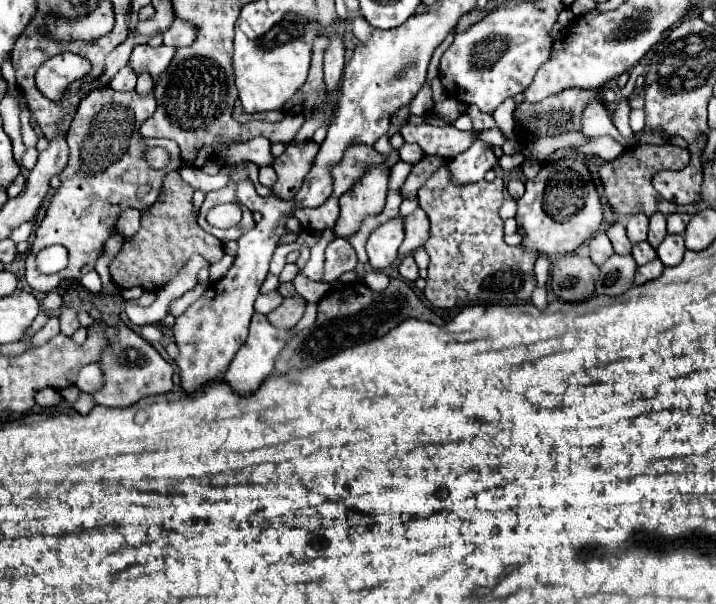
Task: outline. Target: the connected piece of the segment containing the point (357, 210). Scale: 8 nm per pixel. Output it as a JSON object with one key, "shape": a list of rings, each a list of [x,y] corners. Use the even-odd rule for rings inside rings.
{"shape":[[[393,150],[385,164],[375,166],[361,178],[359,184],[355,184],[355,190],[347,192],[341,196],[341,214],[337,218],[337,226],[333,228],[335,236],[341,238],[351,238],[355,230],[363,224],[363,218],[367,214],[377,216],[383,212],[385,206],[385,196],[387,196],[387,182],[389,182],[389,168],[395,166],[399,160],[399,154]]]}

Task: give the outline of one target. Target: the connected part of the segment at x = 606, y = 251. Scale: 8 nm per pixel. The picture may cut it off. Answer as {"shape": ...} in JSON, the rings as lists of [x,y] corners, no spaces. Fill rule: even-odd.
{"shape":[[[597,232],[591,240],[589,240],[589,248],[591,248],[591,260],[601,266],[611,254],[613,254],[613,246],[607,238],[605,232]]]}

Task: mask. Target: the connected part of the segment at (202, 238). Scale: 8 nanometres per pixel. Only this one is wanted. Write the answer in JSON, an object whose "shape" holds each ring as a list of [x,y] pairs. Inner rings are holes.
{"shape":[[[169,172],[165,176],[159,200],[141,216],[139,234],[127,240],[121,252],[113,258],[109,266],[111,278],[119,288],[141,286],[147,292],[155,292],[171,282],[193,254],[201,254],[207,262],[215,264],[225,252],[223,244],[197,224],[193,214],[193,188],[179,176],[179,172]]]}

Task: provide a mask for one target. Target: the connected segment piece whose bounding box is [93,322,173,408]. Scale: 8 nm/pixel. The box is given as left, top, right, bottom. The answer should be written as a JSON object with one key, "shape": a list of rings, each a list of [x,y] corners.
{"shape":[[[123,322],[117,324],[117,330],[119,330],[119,342],[105,348],[99,360],[99,366],[105,376],[105,384],[101,390],[93,394],[95,402],[123,402],[123,408],[125,408],[125,406],[131,406],[129,402],[139,402],[141,398],[147,398],[151,394],[171,392],[173,390],[171,364],[167,364],[151,344],[147,344],[141,336],[129,330]]]}

